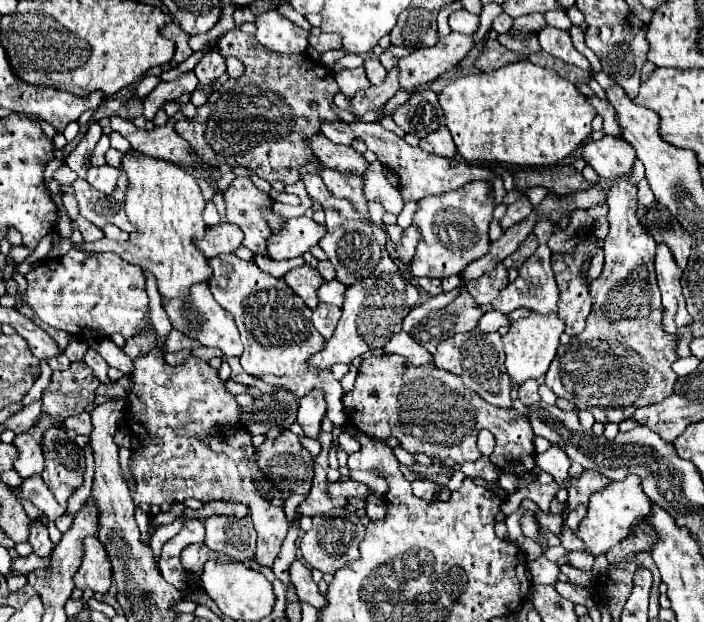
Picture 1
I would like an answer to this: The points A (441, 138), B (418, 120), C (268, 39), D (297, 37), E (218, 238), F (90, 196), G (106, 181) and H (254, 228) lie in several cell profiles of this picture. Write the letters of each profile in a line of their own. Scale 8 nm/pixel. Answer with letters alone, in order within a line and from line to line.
A
B
C D
E
F
G
H

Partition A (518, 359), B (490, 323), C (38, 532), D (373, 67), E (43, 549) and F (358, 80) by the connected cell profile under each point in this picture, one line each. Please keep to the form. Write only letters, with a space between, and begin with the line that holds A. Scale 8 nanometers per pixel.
A
B
C E
D
F

